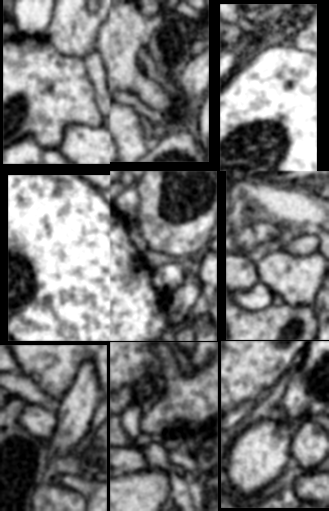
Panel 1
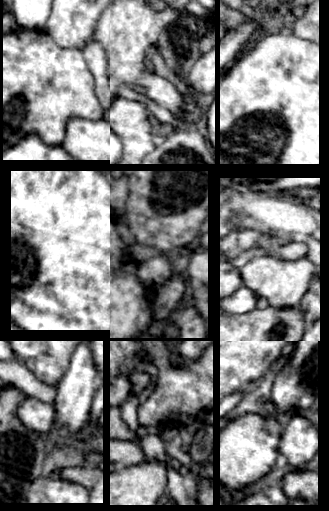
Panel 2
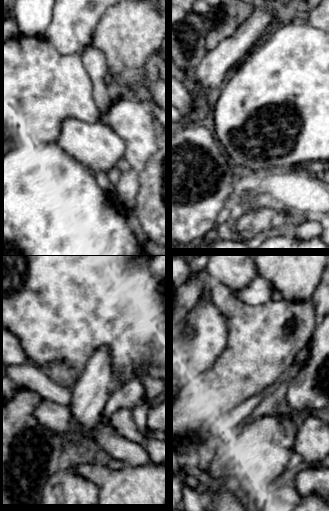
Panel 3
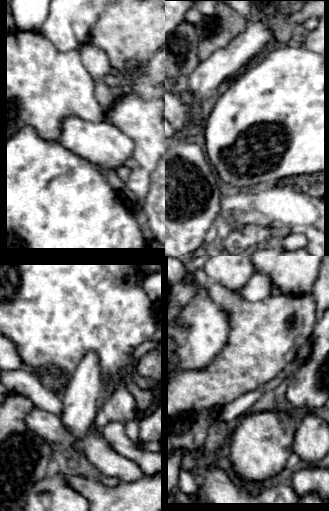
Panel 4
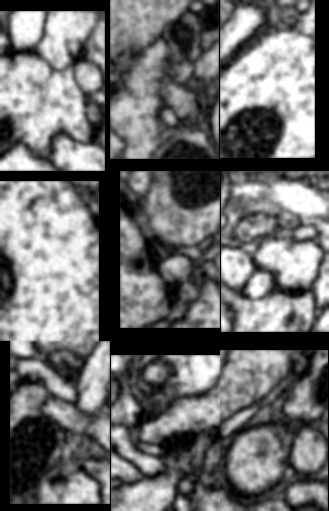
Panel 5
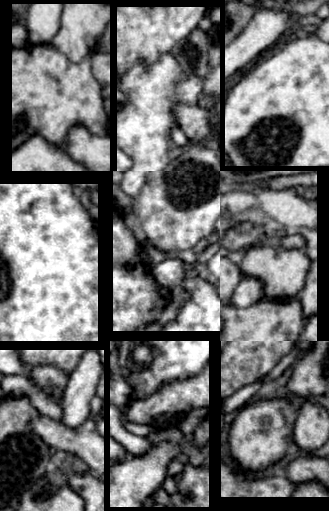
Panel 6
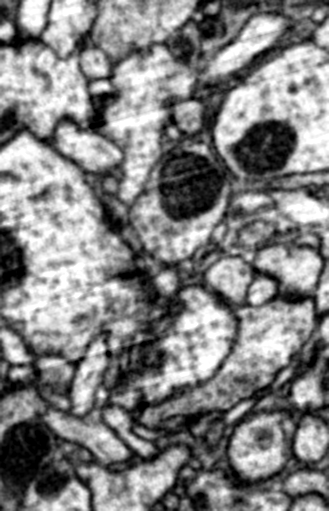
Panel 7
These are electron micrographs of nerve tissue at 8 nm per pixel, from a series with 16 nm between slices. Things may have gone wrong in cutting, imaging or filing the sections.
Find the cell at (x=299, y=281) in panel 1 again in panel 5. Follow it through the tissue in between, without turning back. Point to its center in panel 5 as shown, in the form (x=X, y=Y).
(x=295, y=264)

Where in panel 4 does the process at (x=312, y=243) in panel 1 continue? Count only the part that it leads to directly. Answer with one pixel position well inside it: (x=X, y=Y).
(x=293, y=242)

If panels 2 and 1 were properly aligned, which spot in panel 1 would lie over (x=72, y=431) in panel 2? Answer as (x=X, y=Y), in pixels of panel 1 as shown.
(x=74, y=439)

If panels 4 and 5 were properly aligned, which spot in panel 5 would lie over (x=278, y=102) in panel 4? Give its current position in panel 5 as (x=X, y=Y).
(x=269, y=87)

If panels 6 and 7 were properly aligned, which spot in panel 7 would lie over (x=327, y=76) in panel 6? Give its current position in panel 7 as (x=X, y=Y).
(x=321, y=81)

